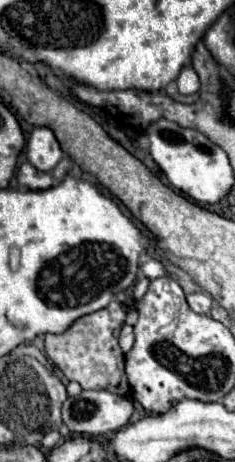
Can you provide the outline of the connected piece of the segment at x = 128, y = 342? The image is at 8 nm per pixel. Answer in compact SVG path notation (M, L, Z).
M125 324L123 330L121 330L121 334L119 334L119 346L121 346L121 350L127 354L133 348L133 342L135 342L135 338L133 338L133 326Z

